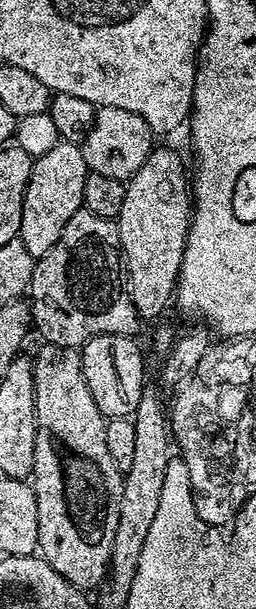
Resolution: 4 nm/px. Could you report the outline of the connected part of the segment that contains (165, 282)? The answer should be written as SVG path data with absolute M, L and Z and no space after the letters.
M154 147L143 166L140 166L125 184L123 210L119 210L115 221L121 239L120 250L123 257L123 272L127 277L127 295L138 316L146 321L155 319L174 299L190 219L191 180L188 175L185 177L185 164L175 149Z

